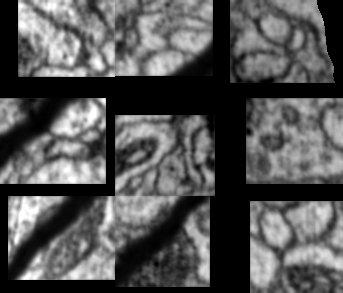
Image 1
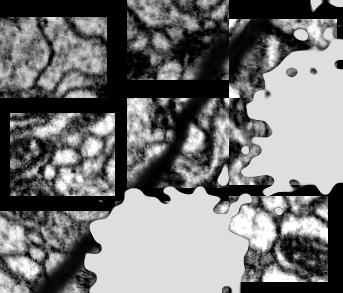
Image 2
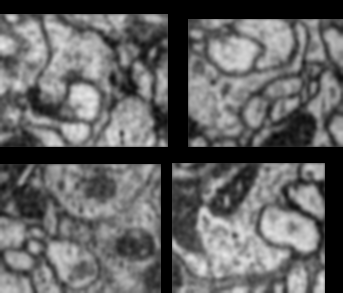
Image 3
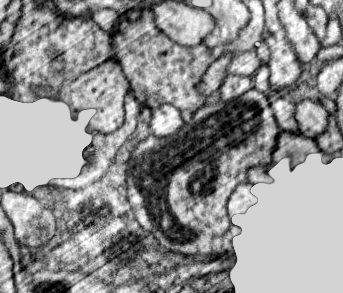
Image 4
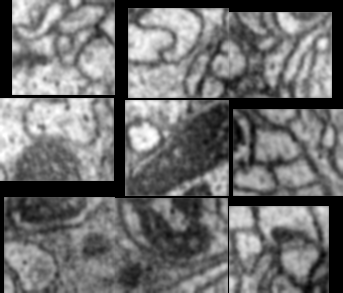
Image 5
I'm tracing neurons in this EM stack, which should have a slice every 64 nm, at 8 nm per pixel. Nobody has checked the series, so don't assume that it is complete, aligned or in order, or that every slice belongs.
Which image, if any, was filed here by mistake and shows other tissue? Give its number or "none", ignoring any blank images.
none

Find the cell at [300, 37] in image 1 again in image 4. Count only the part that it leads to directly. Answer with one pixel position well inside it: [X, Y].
[331, 142]

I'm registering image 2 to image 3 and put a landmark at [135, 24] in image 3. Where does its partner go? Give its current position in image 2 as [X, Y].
[168, 11]

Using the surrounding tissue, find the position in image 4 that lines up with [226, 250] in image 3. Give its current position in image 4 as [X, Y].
[191, 230]

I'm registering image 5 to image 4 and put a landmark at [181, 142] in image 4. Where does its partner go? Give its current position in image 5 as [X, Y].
[168, 157]

